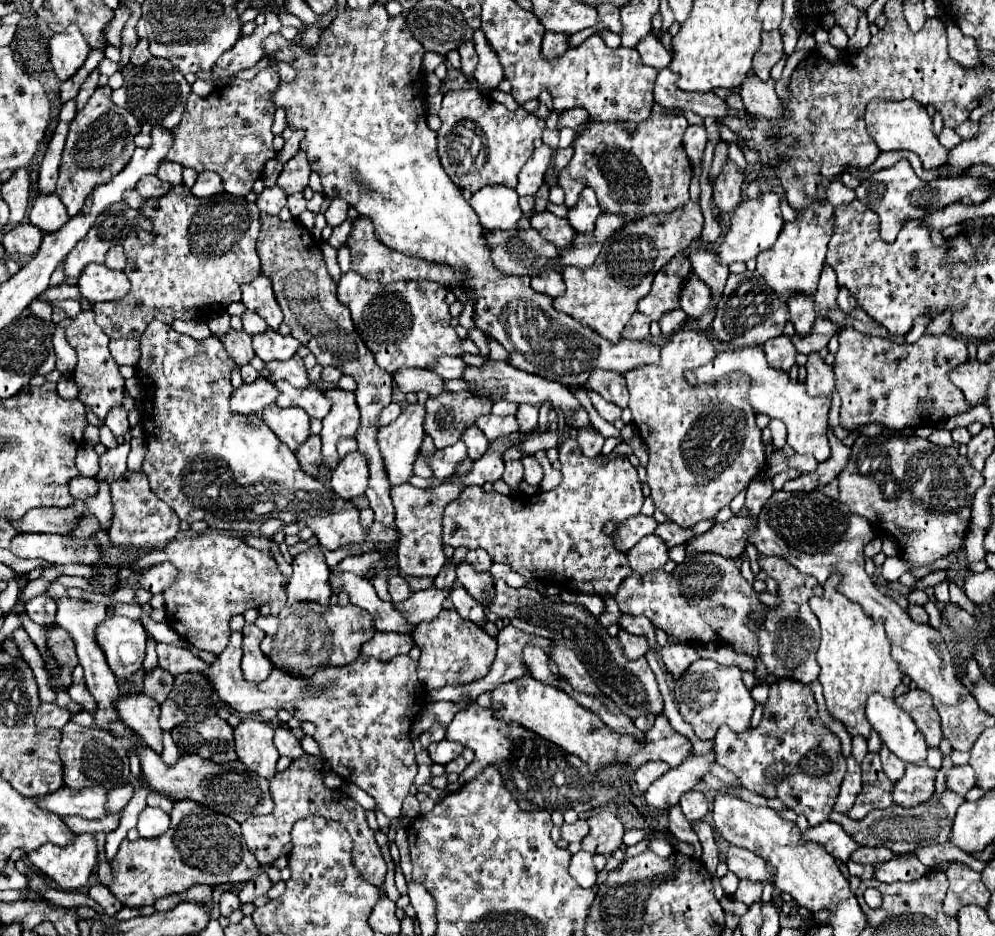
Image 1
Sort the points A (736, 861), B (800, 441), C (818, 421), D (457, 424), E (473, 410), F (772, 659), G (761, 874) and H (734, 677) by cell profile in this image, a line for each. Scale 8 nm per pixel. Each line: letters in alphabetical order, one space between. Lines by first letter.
A G
B C
D E
F
H

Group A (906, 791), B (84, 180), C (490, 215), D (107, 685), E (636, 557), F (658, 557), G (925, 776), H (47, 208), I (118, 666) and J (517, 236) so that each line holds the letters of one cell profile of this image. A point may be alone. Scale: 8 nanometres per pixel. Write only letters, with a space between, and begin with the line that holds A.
A G
B
C
D
E F
H
I
J

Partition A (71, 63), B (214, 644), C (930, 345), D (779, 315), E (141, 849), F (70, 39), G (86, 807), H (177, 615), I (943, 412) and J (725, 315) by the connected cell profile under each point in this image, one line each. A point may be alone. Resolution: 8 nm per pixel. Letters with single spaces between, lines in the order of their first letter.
A F
B H
C I
D J
E
G

